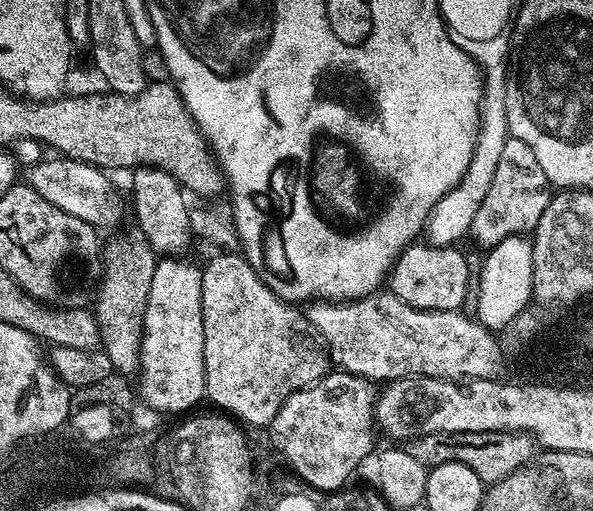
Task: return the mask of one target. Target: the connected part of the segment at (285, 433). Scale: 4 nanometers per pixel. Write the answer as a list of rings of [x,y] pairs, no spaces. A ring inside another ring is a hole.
[[[336,372],[337,374],[329,374],[324,378],[324,376],[318,377],[316,381],[314,381],[313,385],[308,386],[307,388],[303,388],[299,392],[295,392],[280,408],[279,412],[275,416],[275,420],[271,424],[271,431],[273,430],[273,434],[271,434],[272,441],[275,443],[276,449],[281,449],[281,454],[286,458],[287,461],[293,465],[291,468],[292,473],[296,475],[298,479],[305,486],[314,486],[317,490],[337,490],[341,485],[344,484],[345,481],[348,480],[349,477],[352,476],[353,473],[357,470],[357,465],[360,464],[361,461],[364,460],[365,457],[368,456],[369,453],[372,455],[374,453],[373,450],[373,432],[375,434],[375,421],[374,421],[374,405],[375,405],[375,390],[373,392],[372,388],[374,388],[370,381],[366,380],[366,378],[360,378],[353,374],[344,373],[344,372]]]

